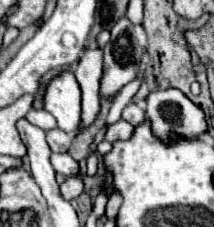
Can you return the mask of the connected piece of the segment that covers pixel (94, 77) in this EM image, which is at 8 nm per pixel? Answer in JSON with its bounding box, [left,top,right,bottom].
[75,47,103,133]

